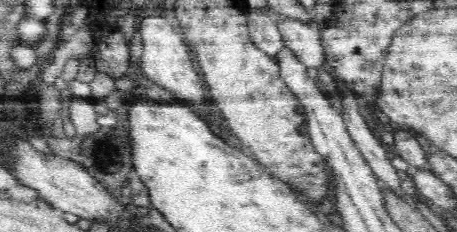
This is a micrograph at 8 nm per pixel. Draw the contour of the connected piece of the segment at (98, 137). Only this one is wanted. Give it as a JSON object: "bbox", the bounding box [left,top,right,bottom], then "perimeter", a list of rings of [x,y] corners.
{"bbox":[78,124,134,195],"perimeter":[[[117,124],[112,131],[96,131],[91,136],[82,138],[81,152],[78,164],[87,170],[94,179],[104,184],[113,195],[116,195],[116,189],[124,187],[132,179],[134,173],[131,157],[131,132],[129,127]]]}

